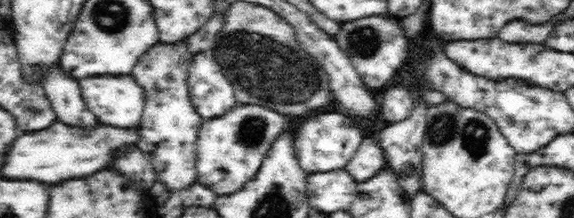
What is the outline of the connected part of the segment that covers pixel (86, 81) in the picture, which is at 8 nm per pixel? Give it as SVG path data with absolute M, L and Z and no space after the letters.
M94 76L80 79L83 98L99 122L113 126L137 126L145 108L145 96L141 86L131 76Z

